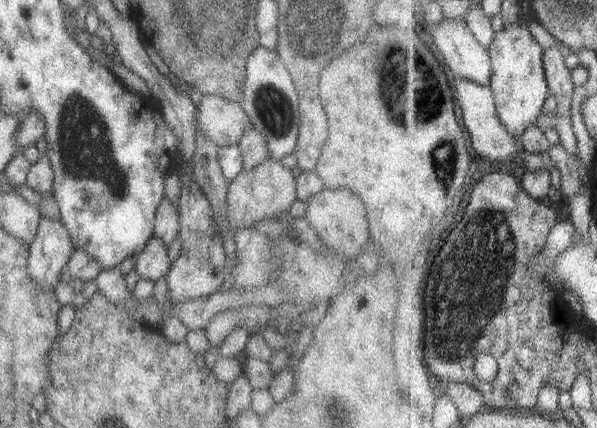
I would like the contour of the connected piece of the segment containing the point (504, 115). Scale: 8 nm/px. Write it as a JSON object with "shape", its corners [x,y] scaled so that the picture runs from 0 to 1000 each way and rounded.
{"shape":[[[871,40],[864,51],[844,58],[819,112],[826,159],[821,203],[829,222],[836,278],[854,315],[871,332],[884,299],[901,292],[911,243],[923,222],[910,145],[915,114],[889,79],[884,51],[886,44]]]}

